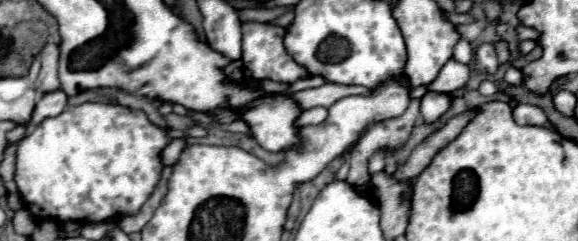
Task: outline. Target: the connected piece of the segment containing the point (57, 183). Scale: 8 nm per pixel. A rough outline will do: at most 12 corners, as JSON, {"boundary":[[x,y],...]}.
{"boundary":[[96,102],[42,120],[16,184],[38,222],[136,214],[168,134]]}

